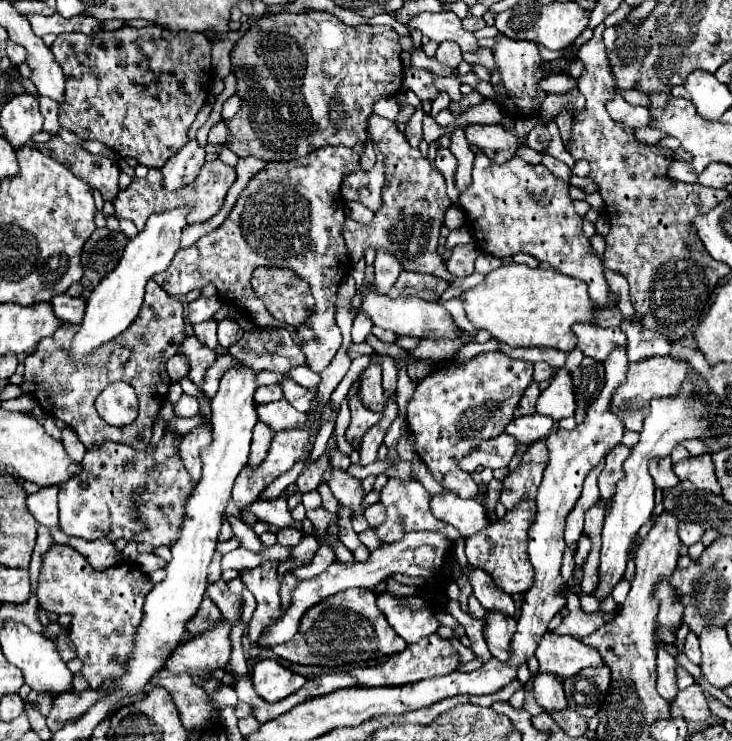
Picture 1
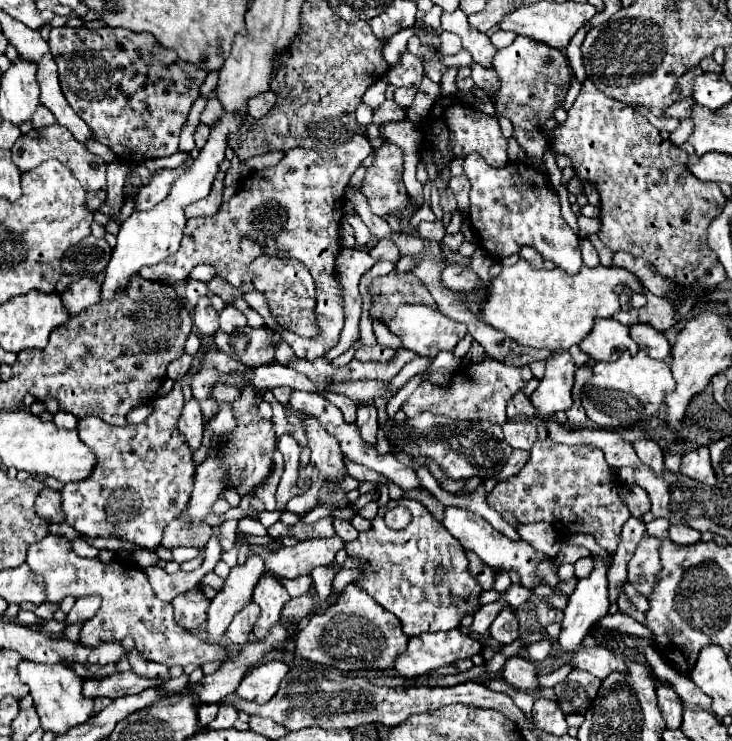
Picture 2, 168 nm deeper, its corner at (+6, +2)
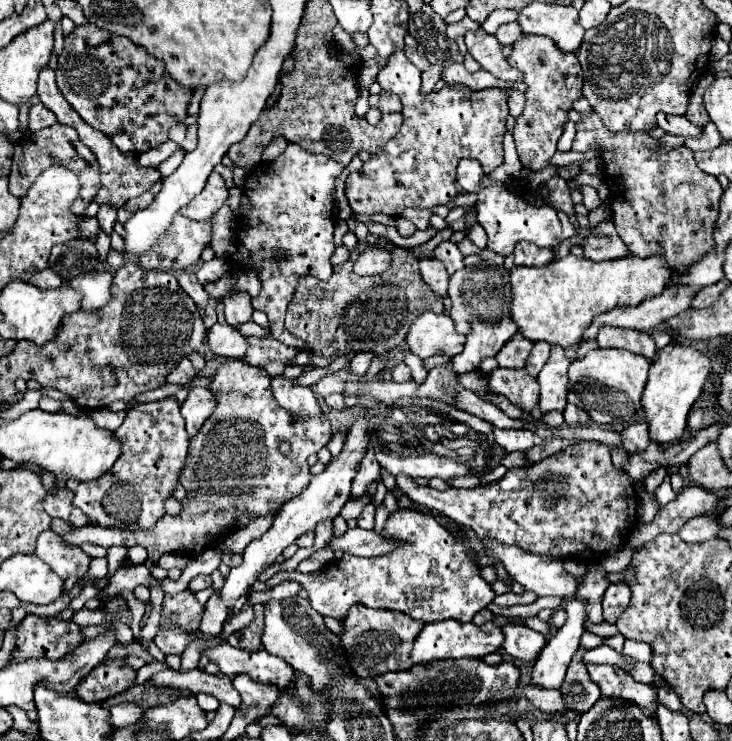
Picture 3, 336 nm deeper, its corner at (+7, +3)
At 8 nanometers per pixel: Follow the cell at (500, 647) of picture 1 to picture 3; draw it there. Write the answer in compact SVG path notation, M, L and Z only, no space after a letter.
M533 682L523 686L523 692L527 696L527 700L531 700L531 704L535 708L539 708L541 712L565 712L565 704L561 698L559 690L551 690L551 688L537 688Z

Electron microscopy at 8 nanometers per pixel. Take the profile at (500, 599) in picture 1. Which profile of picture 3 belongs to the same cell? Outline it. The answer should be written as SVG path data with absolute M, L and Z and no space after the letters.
M505 624L503 628L503 650L511 654L513 658L531 662L537 658L541 648L545 646L545 638L541 632L533 632L527 626L515 626L515 624Z

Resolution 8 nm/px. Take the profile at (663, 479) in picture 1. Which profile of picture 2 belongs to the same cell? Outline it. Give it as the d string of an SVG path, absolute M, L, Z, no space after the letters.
M646 437L636 439L634 441L634 449L636 449L640 461L644 465L648 465L654 473L662 473L664 471L664 453L662 453L662 449L658 447L656 441L646 439Z

